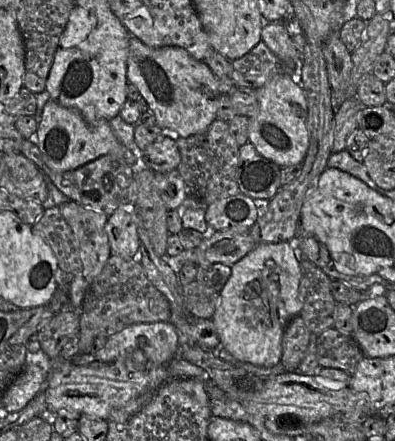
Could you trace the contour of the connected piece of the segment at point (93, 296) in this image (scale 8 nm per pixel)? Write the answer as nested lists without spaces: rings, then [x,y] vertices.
[[[111,255],[86,291],[80,309],[78,354],[91,353],[92,341],[99,335],[109,337],[129,325],[169,321],[170,317],[168,300],[148,279],[142,264]]]

